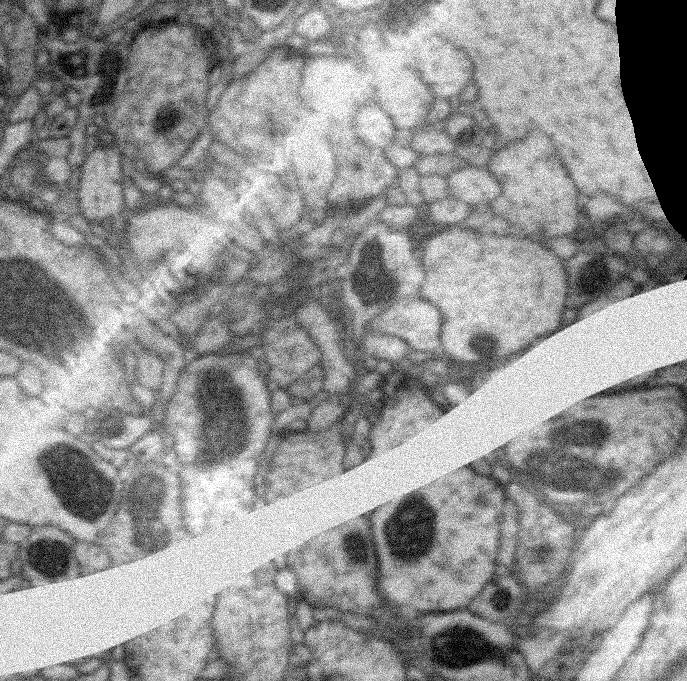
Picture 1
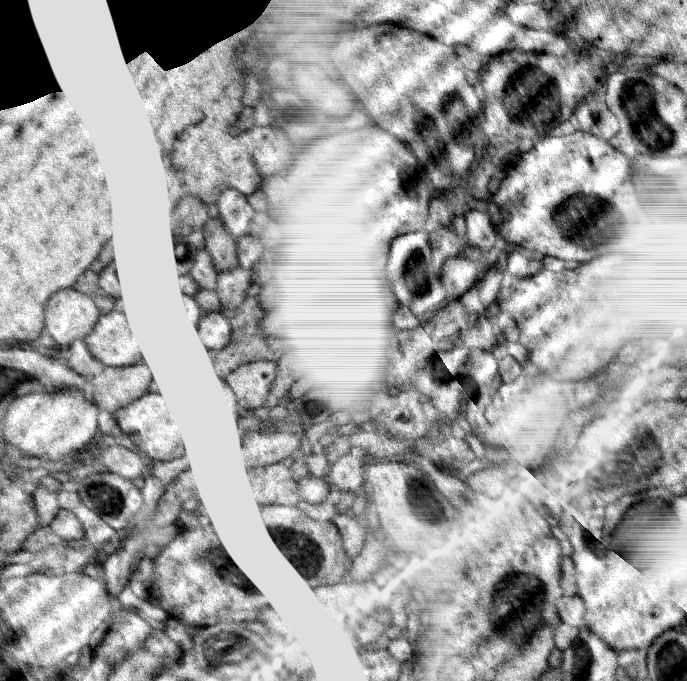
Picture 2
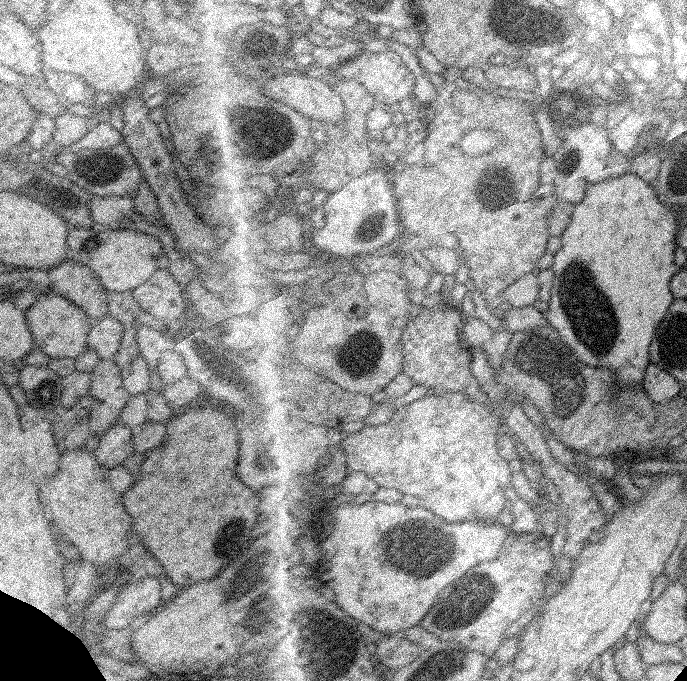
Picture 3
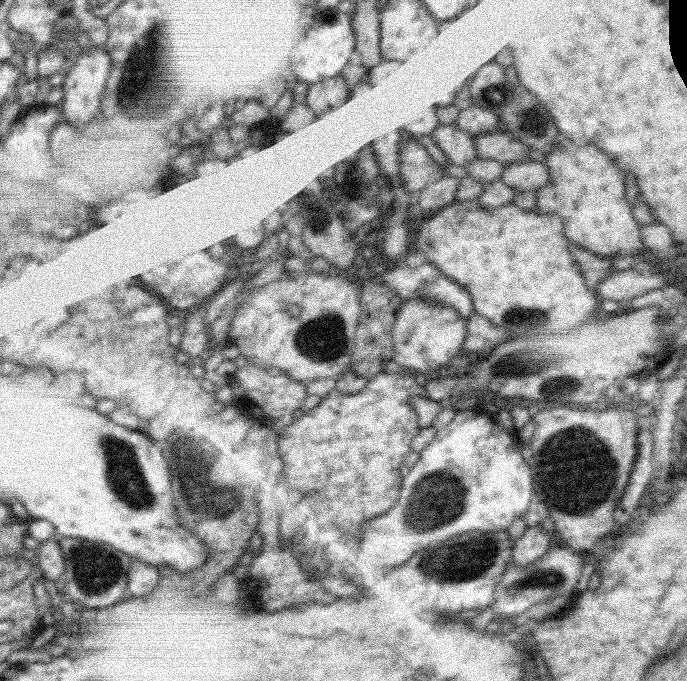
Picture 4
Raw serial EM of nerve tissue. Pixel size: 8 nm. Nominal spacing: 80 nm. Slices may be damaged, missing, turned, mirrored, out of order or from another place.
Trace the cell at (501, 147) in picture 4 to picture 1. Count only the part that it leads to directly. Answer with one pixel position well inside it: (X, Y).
(427, 165)

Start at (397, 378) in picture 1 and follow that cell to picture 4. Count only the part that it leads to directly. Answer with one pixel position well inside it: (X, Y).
(471, 478)

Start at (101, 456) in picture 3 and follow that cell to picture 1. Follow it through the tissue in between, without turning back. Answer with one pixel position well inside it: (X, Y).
(469, 185)

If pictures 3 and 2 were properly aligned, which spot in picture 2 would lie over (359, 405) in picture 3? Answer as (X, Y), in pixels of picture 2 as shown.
(486, 337)

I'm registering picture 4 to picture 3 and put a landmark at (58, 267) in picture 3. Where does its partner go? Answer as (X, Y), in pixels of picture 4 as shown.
(360, 0)

